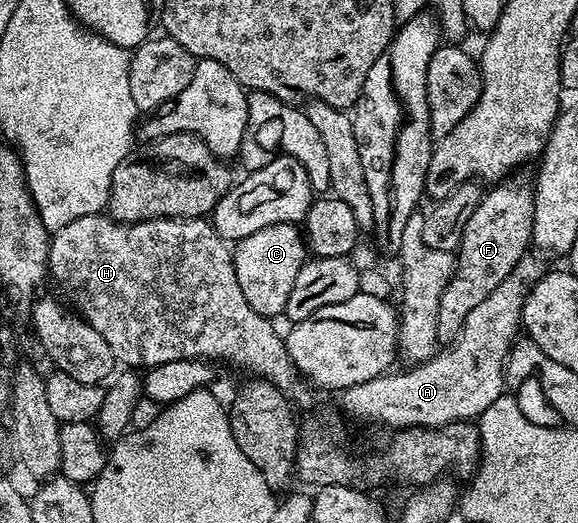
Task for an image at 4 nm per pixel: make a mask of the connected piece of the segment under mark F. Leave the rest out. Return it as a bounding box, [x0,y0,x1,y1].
[436,182,535,346]

